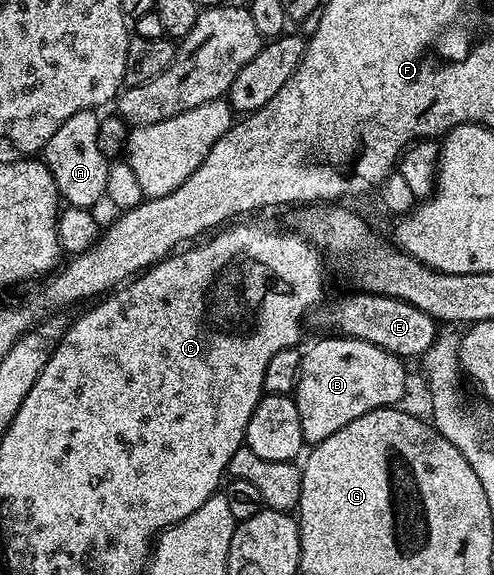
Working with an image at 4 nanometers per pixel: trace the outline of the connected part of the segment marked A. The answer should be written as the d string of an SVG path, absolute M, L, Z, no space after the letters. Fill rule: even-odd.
M96 110L74 112L70 120L66 120L50 136L42 151L42 161L47 164L48 171L54 176L54 184L58 188L61 199L69 206L95 207L95 202L105 197L107 192L107 174L110 159L102 156L102 148L98 148L98 124L101 115Z

